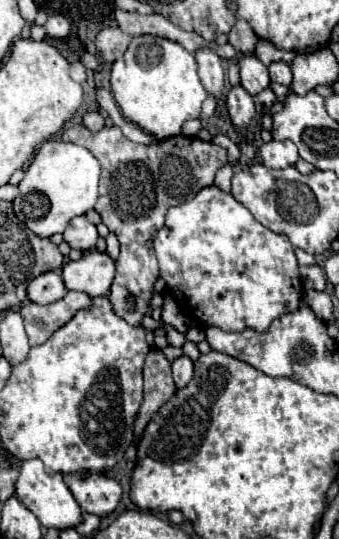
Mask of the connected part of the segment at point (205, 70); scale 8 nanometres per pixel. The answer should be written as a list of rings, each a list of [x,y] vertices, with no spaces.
[[[207,50],[207,52],[197,52],[195,60],[199,64],[199,78],[205,86],[205,90],[215,96],[217,102],[221,102],[223,92],[225,92],[225,70],[221,64],[221,58]]]

